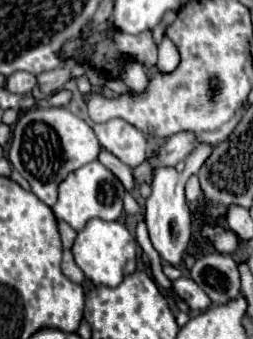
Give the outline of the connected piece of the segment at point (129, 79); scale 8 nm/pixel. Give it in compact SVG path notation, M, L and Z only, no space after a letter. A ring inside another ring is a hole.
M132 61L125 62L124 70L120 77L130 89L135 92L141 92L148 85L148 77L142 65Z

